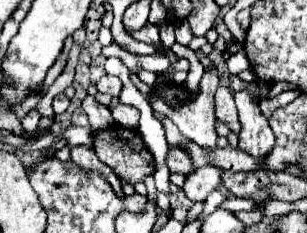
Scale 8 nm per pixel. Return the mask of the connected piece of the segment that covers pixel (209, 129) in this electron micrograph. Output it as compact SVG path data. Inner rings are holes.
M211 66L211 70L207 70L203 74L203 78L201 78L201 94L197 96L193 106L179 106L177 110L169 110L169 106L165 106L165 102L157 102L157 98L149 98L149 94L153 94L153 88L143 84L139 80L139 76L131 74L131 78L135 80L135 84L143 92L143 96L149 100L153 110L159 112L159 114L169 116L185 138L189 138L191 142L199 144L201 148L215 148L217 132L215 132L213 94L215 94L215 90L219 86L215 66Z

